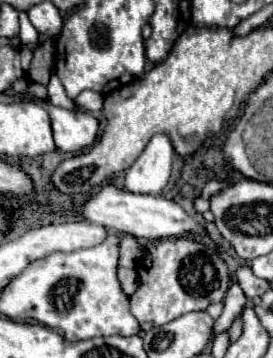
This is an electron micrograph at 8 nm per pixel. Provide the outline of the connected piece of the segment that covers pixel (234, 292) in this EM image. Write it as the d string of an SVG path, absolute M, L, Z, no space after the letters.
M233 282L225 294L225 308L221 312L221 316L215 320L215 326L213 326L213 338L219 336L221 332L229 330L229 326L233 324L233 320L243 312L247 304L247 298L245 298L245 292L241 290L241 286L237 282Z

